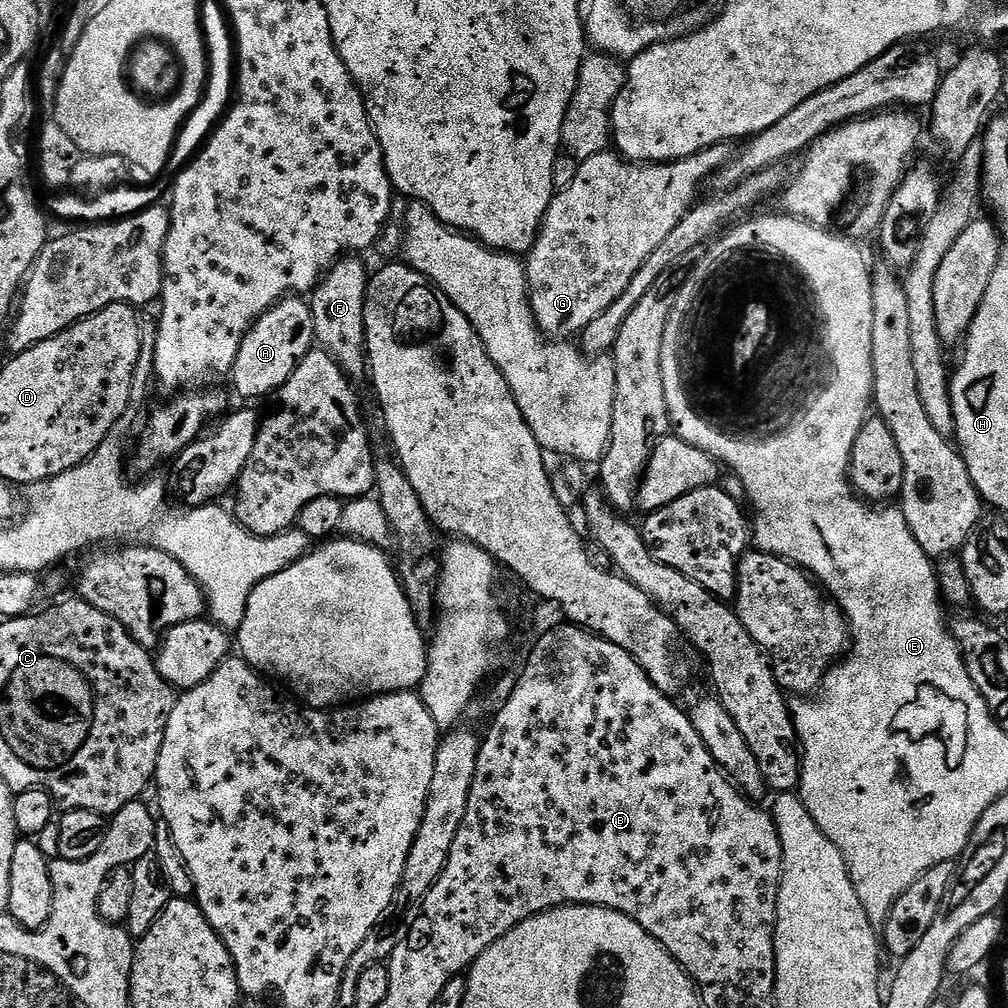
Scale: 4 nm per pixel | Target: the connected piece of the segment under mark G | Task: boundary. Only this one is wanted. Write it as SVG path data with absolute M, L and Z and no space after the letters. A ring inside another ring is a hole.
M725 142L704 148L698 154L692 154L682 160L672 160L669 164L638 164L625 160L623 156L612 150L599 152L594 154L594 158L586 158L580 161L580 169L578 174L574 174L574 182L570 182L570 186L559 189L553 195L550 206L544 215L538 238L534 242L532 249L526 254L528 300L532 304L532 313L536 319L536 324L545 337L555 338L560 342L567 341L569 338L579 337L584 328L590 326L590 322L594 322L594 318L598 318L598 314L602 314L602 310L606 310L606 306L610 306L610 302L614 302L614 298L621 296L626 290L626 286L630 286L630 278L634 278L634 274L638 274L642 262L646 262L646 258L650 258L650 254L654 254L654 250L658 250L658 245L668 237L670 230L674 230L674 226L678 226L678 222L682 222L682 218L686 218L686 214L691 210L693 204L697 203L699 196L696 195L699 194L700 187L707 180L709 183L716 173L720 171L722 165L728 163L733 155L733 145Z

